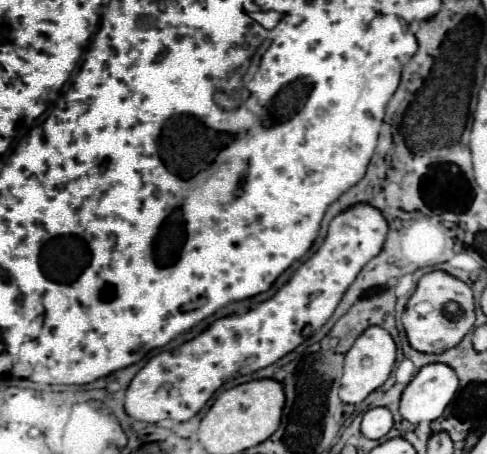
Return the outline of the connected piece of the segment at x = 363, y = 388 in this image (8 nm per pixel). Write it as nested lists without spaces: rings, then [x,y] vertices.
[[[378,325],[368,327],[352,345],[352,349],[346,353],[344,361],[344,375],[342,375],[342,385],[340,385],[340,399],[344,403],[360,403],[364,401],[374,389],[378,389],[390,375],[396,359],[396,343],[390,337],[390,333]]]

